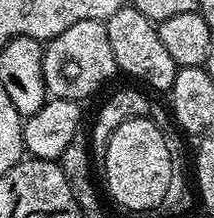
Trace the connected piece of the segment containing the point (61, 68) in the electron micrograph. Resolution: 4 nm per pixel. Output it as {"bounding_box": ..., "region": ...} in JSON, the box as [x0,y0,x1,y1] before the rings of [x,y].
{"bounding_box":[44,20,117,100],"region":[[[82,20],[78,24],[70,24],[66,32],[44,46],[44,86],[53,98],[85,100],[107,78],[117,77],[117,74],[114,52],[110,52],[110,36],[104,22]]]}

